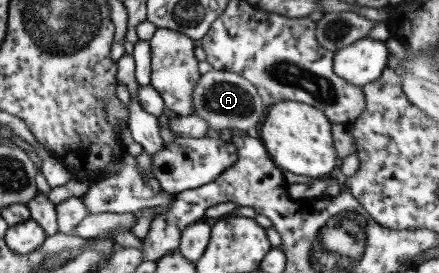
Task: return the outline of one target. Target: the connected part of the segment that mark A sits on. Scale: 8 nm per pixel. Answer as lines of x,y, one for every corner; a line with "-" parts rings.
210,70
199,74
191,92
191,113
201,119
209,119
217,131
230,128
236,133
251,129
259,121
259,115
265,113
264,105
255,87
241,75
231,71

